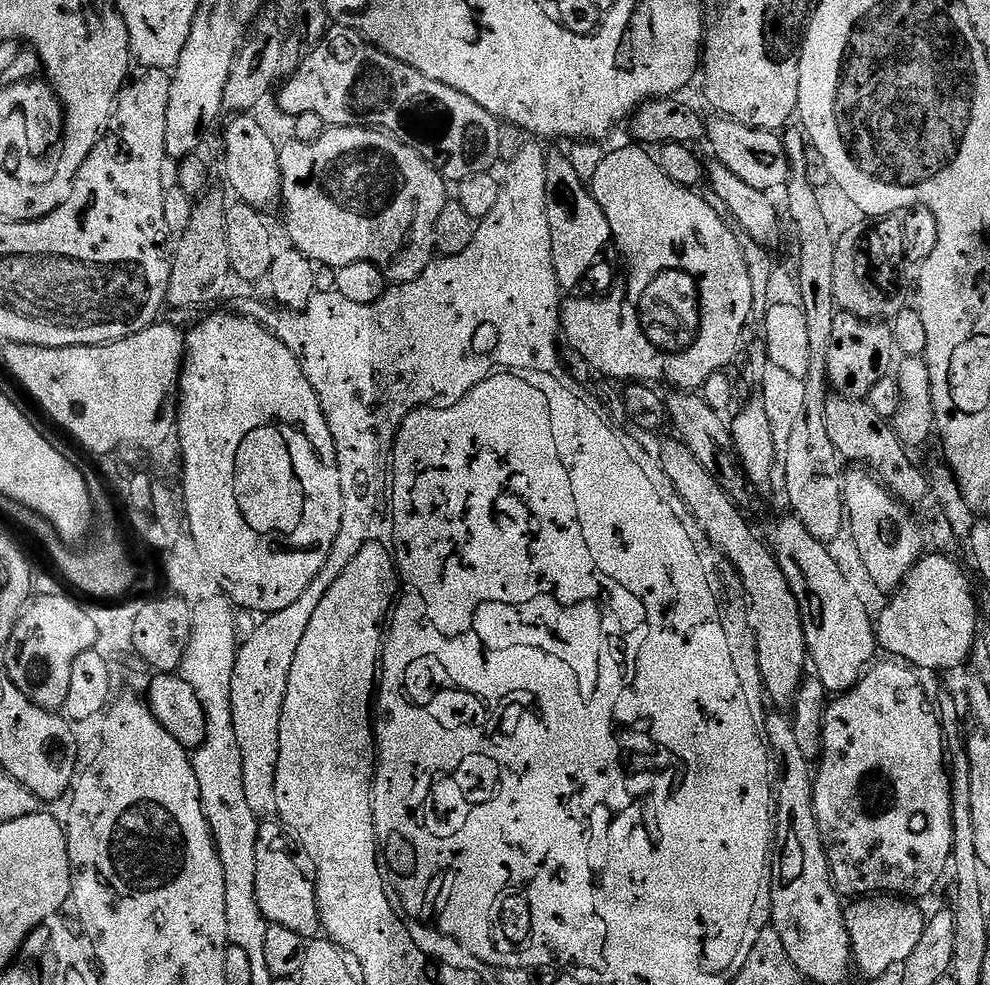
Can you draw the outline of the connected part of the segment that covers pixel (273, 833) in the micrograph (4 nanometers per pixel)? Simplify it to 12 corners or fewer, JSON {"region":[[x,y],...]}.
{"region":[[261,823],[256,897],[269,925],[321,935],[315,883]]}

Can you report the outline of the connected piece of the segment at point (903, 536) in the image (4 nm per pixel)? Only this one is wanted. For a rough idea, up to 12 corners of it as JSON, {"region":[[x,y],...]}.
{"region":[[856,466],[843,481],[850,536],[880,590],[922,558],[917,517]]}

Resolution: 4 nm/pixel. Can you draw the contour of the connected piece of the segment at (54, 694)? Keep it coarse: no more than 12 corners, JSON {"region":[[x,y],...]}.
{"region":[[37,595],[7,641],[6,673],[40,708],[63,709],[97,617]]}

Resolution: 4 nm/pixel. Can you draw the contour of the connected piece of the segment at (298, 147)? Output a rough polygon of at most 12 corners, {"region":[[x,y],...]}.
{"region":[[379,129],[279,149],[291,247],[389,285],[437,255],[443,176]]}

